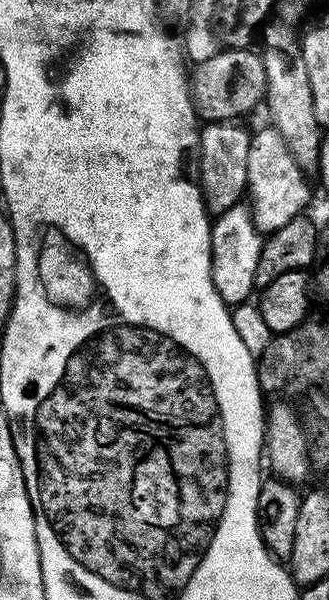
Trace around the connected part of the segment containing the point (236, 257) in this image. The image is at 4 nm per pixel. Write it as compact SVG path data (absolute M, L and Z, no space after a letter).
M241 202L230 206L230 210L212 220L210 234L212 282L225 304L229 306L240 304L251 294L252 288L254 292L257 287L258 258L263 245L262 233L257 230L256 223L252 220L252 209L247 203Z

